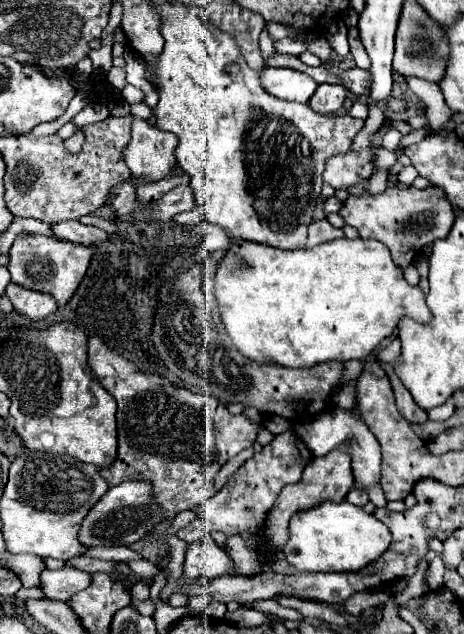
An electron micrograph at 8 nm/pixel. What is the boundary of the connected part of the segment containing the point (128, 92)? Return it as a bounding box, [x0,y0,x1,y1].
[122,84,144,104]

